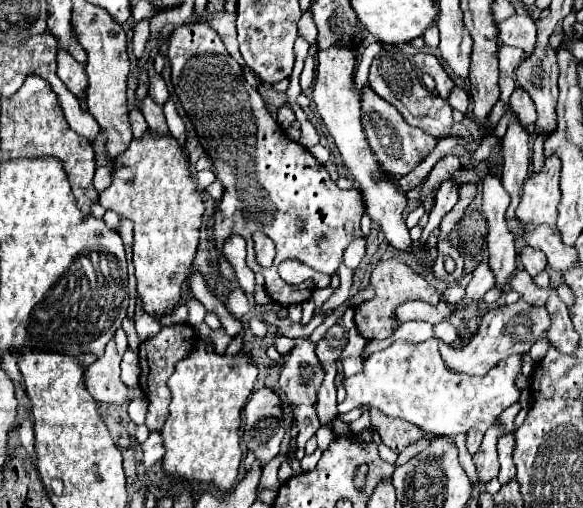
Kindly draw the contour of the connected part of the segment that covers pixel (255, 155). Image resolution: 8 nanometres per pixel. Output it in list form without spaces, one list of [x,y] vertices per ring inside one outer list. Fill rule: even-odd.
[[[195,21],[195,23],[187,23],[187,25],[179,25],[175,27],[169,35],[167,35],[167,59],[171,65],[171,83],[173,89],[185,109],[185,113],[189,115],[195,133],[199,137],[201,147],[205,149],[207,157],[213,163],[213,173],[217,177],[217,181],[223,185],[223,197],[219,201],[219,207],[213,215],[213,237],[215,237],[215,251],[217,251],[217,271],[219,271],[219,211],[223,211],[223,233],[237,233],[243,235],[247,241],[247,265],[253,271],[261,271],[265,277],[265,289],[271,295],[271,299],[275,303],[281,305],[293,305],[295,303],[303,303],[311,297],[313,291],[313,279],[307,279],[299,285],[287,285],[279,273],[277,273],[277,265],[285,259],[297,259],[305,265],[309,265],[315,271],[323,271],[327,275],[335,275],[339,265],[343,263],[343,251],[347,249],[347,245],[357,239],[357,237],[365,237],[361,231],[361,217],[363,217],[363,201],[361,201],[361,193],[357,187],[353,189],[339,189],[335,185],[335,181],[331,181],[325,165],[321,165],[301,143],[291,141],[283,129],[279,127],[279,123],[271,117],[271,113],[267,111],[263,97],[259,97],[259,91],[249,85],[243,77],[243,67],[229,55],[225,43],[221,41],[219,33],[207,23],[207,21]],[[353,221],[353,233],[349,235],[345,231],[345,223]],[[299,223],[305,223],[305,229],[299,229]],[[261,229],[267,237],[273,239],[275,247],[277,247],[277,257],[271,269],[261,269],[255,263],[255,251],[251,247],[251,233]],[[325,235],[327,241],[325,243],[317,243],[319,237]]]

